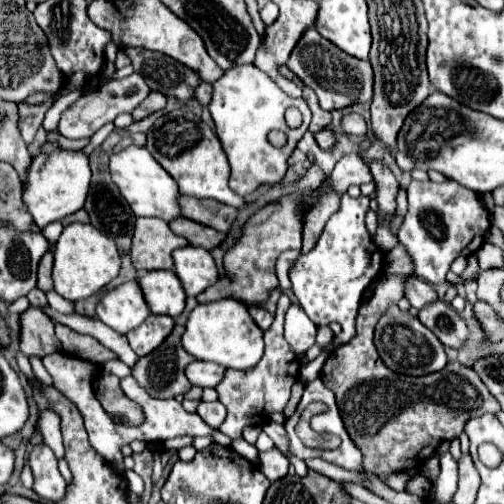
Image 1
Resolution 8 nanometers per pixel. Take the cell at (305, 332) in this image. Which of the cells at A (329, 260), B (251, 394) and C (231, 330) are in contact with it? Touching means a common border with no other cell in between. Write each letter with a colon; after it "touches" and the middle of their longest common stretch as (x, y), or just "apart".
A: touches (310, 318)
B: touches (284, 336)
C: apart

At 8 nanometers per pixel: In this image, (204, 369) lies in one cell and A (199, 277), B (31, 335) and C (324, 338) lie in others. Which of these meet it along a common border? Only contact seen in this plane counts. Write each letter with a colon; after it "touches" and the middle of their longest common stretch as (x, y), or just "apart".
A: apart
B: apart
C: apart

